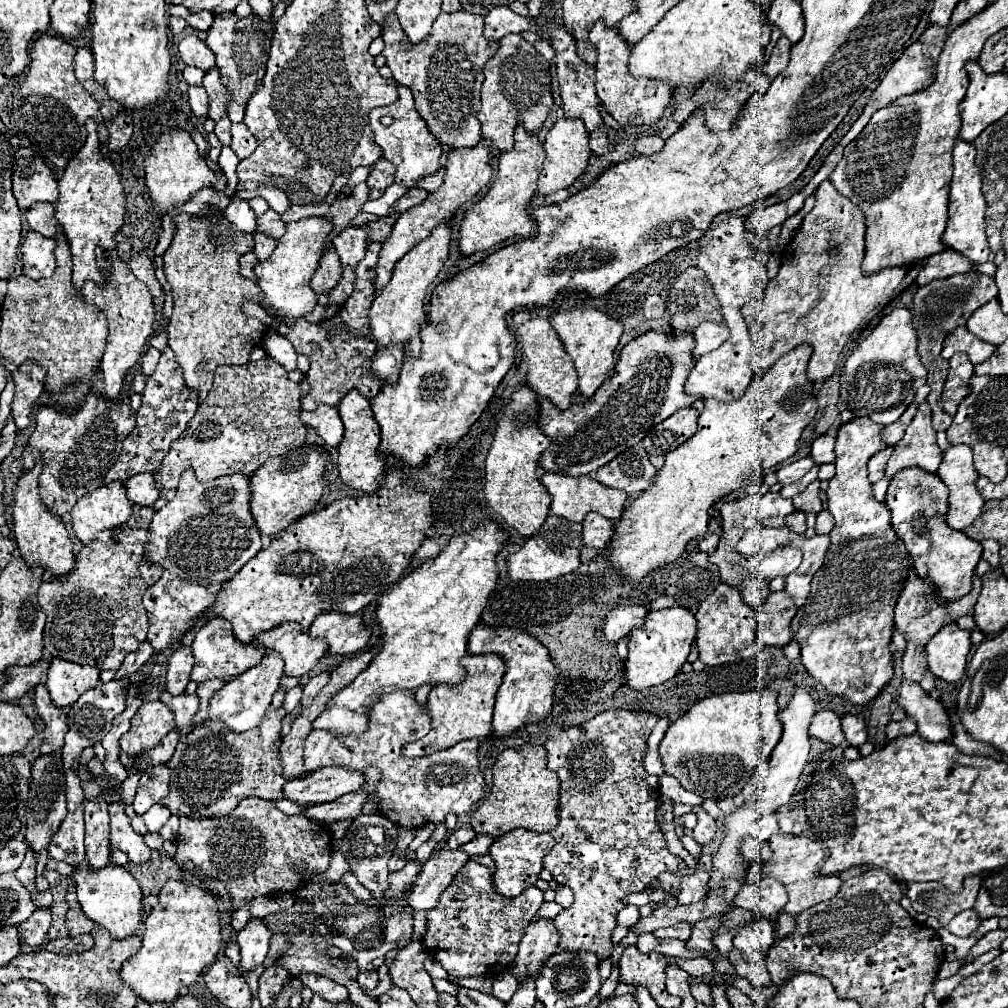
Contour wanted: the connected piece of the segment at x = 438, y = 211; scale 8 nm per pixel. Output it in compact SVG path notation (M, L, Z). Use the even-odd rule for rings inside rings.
M482 142L474 148L460 148L460 150L452 150L452 154L448 156L446 162L446 176L444 176L444 184L440 186L438 192L432 192L424 204L414 206L412 210L404 212L396 224L392 226L390 236L382 242L380 254L378 254L378 262L376 262L376 278L374 278L374 288L376 294L390 282L392 276L392 268L394 264L408 252L412 250L420 240L424 240L438 224L452 220L452 216L456 214L458 208L462 208L466 202L470 202L482 188L488 186L490 176L492 176L492 168L488 164L490 160L490 150L488 146L484 146Z

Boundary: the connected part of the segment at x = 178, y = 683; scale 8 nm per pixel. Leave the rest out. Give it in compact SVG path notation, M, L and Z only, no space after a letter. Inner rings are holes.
M180 646L180 650L174 650L168 660L168 672L166 672L166 692L172 696L178 696L186 690L190 682L190 670L192 670L194 658L190 646Z

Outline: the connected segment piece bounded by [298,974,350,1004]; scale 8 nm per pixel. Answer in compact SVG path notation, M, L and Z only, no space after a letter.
M300 974L298 978L300 978L300 980L304 982L304 986L308 986L314 994L322 996L324 1000L328 1000L328 1002L332 1002L332 1004L346 1004L346 1002L350 1000L348 990L346 990L342 984L338 984L338 982L330 980L330 978L316 976L316 974Z

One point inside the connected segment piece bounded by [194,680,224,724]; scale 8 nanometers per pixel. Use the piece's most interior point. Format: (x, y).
(206, 689)

